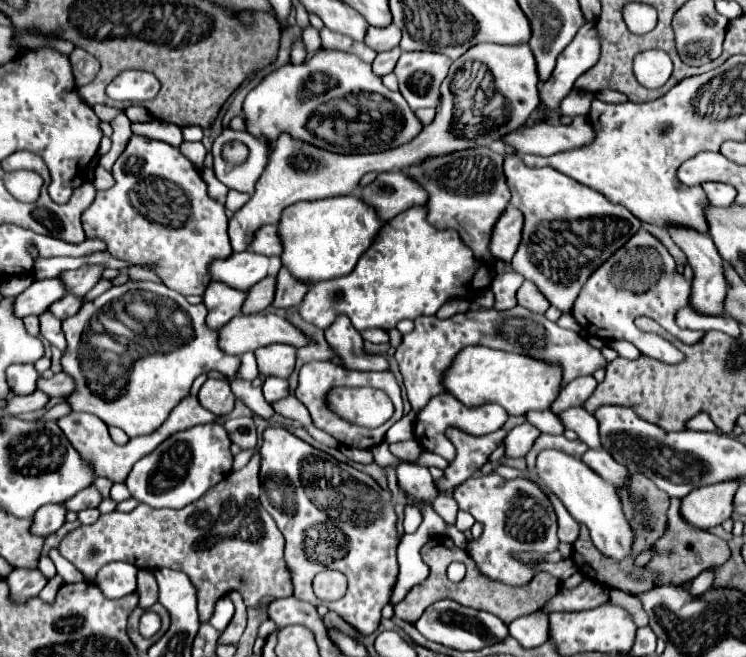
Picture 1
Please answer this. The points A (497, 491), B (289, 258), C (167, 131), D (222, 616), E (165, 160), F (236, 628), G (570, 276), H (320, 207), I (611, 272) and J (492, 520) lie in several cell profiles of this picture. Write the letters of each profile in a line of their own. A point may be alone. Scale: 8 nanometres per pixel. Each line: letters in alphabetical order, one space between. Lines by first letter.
A J
B H
C
D
E
F
G
I

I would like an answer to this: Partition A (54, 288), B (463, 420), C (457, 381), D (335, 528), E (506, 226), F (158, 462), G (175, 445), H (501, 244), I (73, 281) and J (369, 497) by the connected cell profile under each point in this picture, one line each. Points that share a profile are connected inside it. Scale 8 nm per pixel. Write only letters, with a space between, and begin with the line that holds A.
A
B
C
D J
E H
F G
I

